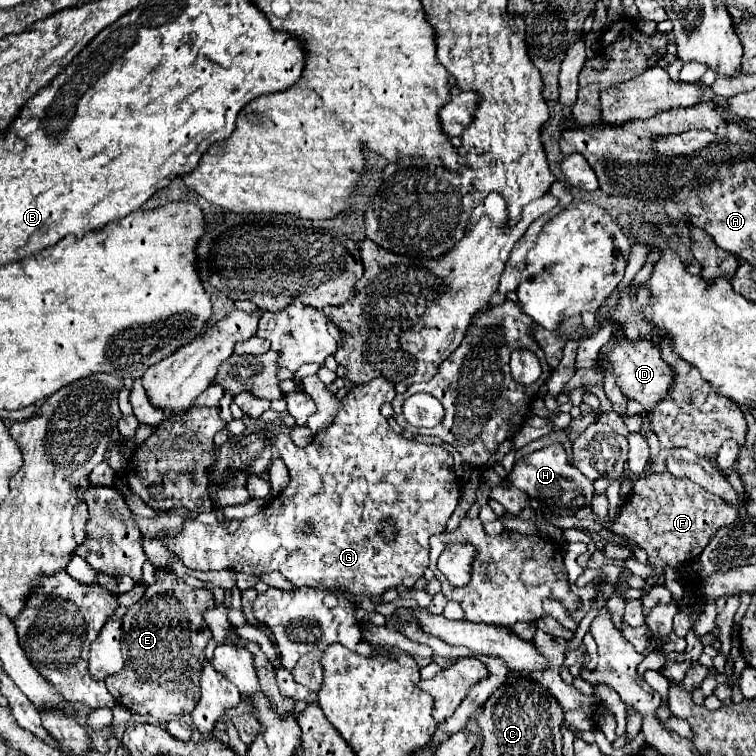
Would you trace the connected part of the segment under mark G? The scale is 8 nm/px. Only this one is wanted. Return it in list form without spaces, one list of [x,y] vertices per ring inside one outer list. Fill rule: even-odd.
[[[377,377],[377,379],[371,379],[369,383],[365,385],[359,385],[359,387],[353,387],[343,403],[341,403],[341,409],[339,413],[335,415],[335,421],[333,425],[329,425],[327,429],[319,431],[313,441],[307,445],[307,447],[297,447],[291,437],[287,433],[279,433],[277,439],[275,439],[275,447],[279,451],[279,457],[285,461],[287,469],[289,469],[289,485],[277,495],[277,499],[271,499],[269,505],[253,515],[253,517],[247,517],[243,519],[241,527],[235,531],[235,533],[229,533],[227,531],[227,519],[221,519],[217,525],[203,525],[199,523],[197,519],[185,519],[177,513],[171,513],[171,515],[161,515],[161,517],[153,517],[153,519],[145,519],[145,517],[133,517],[135,525],[139,527],[139,531],[145,535],[145,537],[151,537],[151,539],[159,539],[171,553],[175,553],[183,565],[191,571],[221,571],[221,569],[229,569],[229,571],[243,571],[243,573],[251,573],[251,575],[263,575],[263,573],[271,573],[271,571],[281,571],[287,579],[291,579],[297,587],[319,587],[319,589],[329,589],[329,591],[339,591],[339,593],[351,593],[351,595],[363,595],[367,599],[371,599],[371,603],[379,605],[383,603],[383,593],[389,589],[389,587],[399,587],[399,585],[405,585],[405,587],[413,587],[417,583],[417,579],[423,577],[425,569],[427,569],[427,557],[429,557],[429,537],[431,535],[439,535],[443,533],[445,529],[445,521],[453,515],[453,511],[457,509],[459,505],[459,499],[461,499],[461,485],[457,483],[457,475],[453,471],[453,457],[439,445],[421,445],[417,441],[409,441],[405,439],[403,435],[395,433],[389,425],[389,421],[381,415],[381,407],[387,403],[387,401],[393,401],[395,399],[395,387],[393,383],[389,383],[385,377]],[[385,521],[391,521],[395,525],[395,535],[393,539],[385,537],[381,527]]]

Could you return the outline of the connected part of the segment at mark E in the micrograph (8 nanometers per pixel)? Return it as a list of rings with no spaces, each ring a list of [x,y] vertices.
[[[157,569],[157,581],[147,585],[143,599],[131,605],[123,617],[123,637],[121,649],[125,667],[119,675],[104,680],[107,689],[115,697],[119,705],[129,709],[135,715],[151,715],[159,721],[169,721],[173,715],[191,713],[199,699],[199,671],[205,661],[205,645],[211,639],[211,631],[207,631],[207,623],[203,613],[215,605],[211,591],[204,588],[193,588],[183,579],[179,579],[171,569]]]

